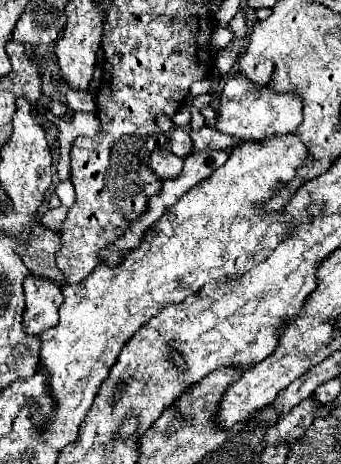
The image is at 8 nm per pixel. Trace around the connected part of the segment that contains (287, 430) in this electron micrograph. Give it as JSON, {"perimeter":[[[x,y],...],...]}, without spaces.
{"perimeter":[[[313,397],[301,401],[297,407],[293,407],[293,411],[289,411],[289,415],[283,415],[279,419],[277,427],[269,429],[267,445],[275,445],[275,443],[279,443],[279,439],[291,439],[295,435],[303,435],[317,413],[317,407],[319,407],[319,403]]]}

